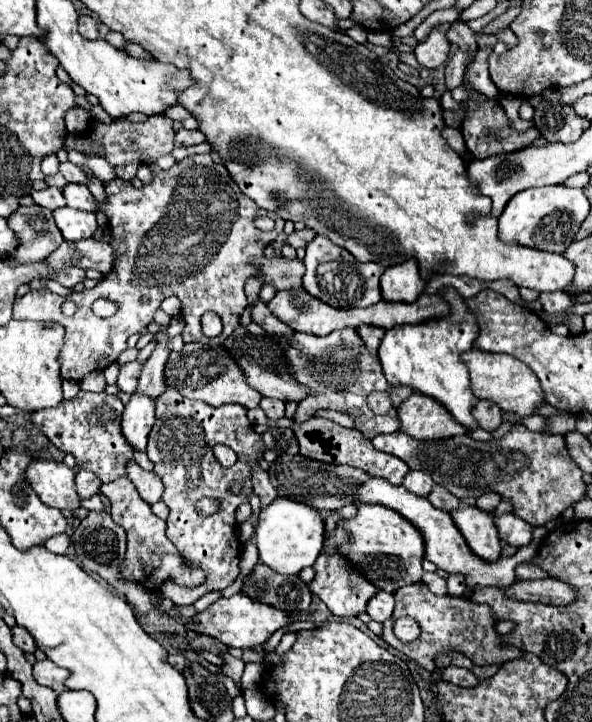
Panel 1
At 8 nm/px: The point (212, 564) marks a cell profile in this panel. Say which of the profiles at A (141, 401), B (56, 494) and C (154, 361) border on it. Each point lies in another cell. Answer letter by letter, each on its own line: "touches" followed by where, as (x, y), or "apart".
A: touches (152, 425)
B: apart
C: touches (161, 392)

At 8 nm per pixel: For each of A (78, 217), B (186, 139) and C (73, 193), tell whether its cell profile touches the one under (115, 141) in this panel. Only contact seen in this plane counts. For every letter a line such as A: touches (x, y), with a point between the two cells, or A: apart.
A: apart
B: touches (173, 138)
C: apart

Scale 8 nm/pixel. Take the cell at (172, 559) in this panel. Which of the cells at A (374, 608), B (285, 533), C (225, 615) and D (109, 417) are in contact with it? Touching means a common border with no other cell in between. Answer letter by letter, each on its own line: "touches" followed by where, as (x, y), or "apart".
A: apart
B: apart
C: apart
D: touches (114, 479)

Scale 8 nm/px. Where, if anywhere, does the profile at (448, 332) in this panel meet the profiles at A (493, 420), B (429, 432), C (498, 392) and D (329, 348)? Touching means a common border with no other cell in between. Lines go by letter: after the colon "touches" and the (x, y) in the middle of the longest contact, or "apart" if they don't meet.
A: touches (473, 414)
B: touches (443, 407)
C: touches (468, 372)
D: touches (389, 382)

